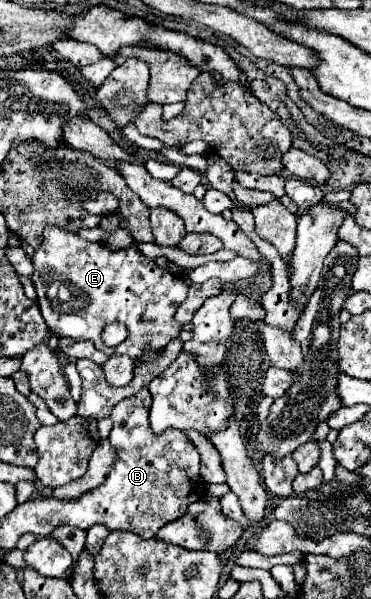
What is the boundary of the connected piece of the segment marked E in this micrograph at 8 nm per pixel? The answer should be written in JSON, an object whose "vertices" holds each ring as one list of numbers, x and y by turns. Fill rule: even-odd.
{"vertices":[[46,227,42,247,32,259,32,283,38,293,38,305,48,329,58,337,74,341,92,341,106,355,128,355,136,359,144,345,164,349,170,339,178,337,174,311,186,299,188,285,184,279,160,269,136,247,110,251,102,243,84,241,80,235,60,227],[110,323,122,323,128,329,126,341,118,347,106,347,100,333]]}

